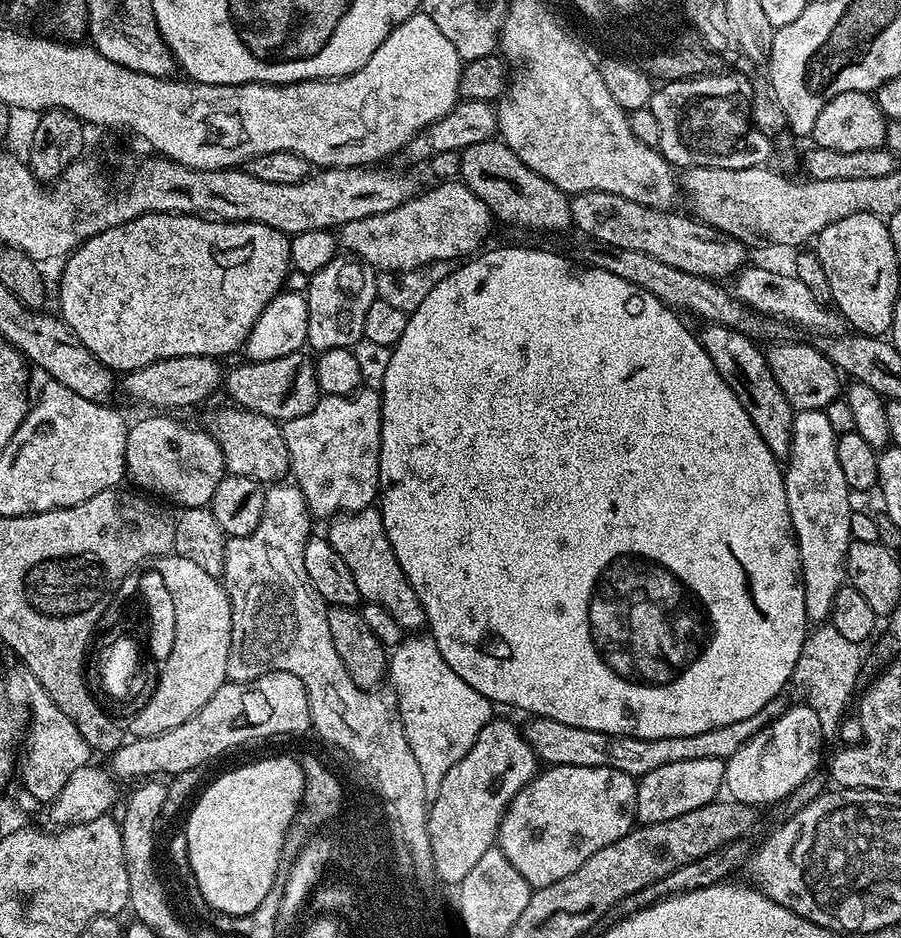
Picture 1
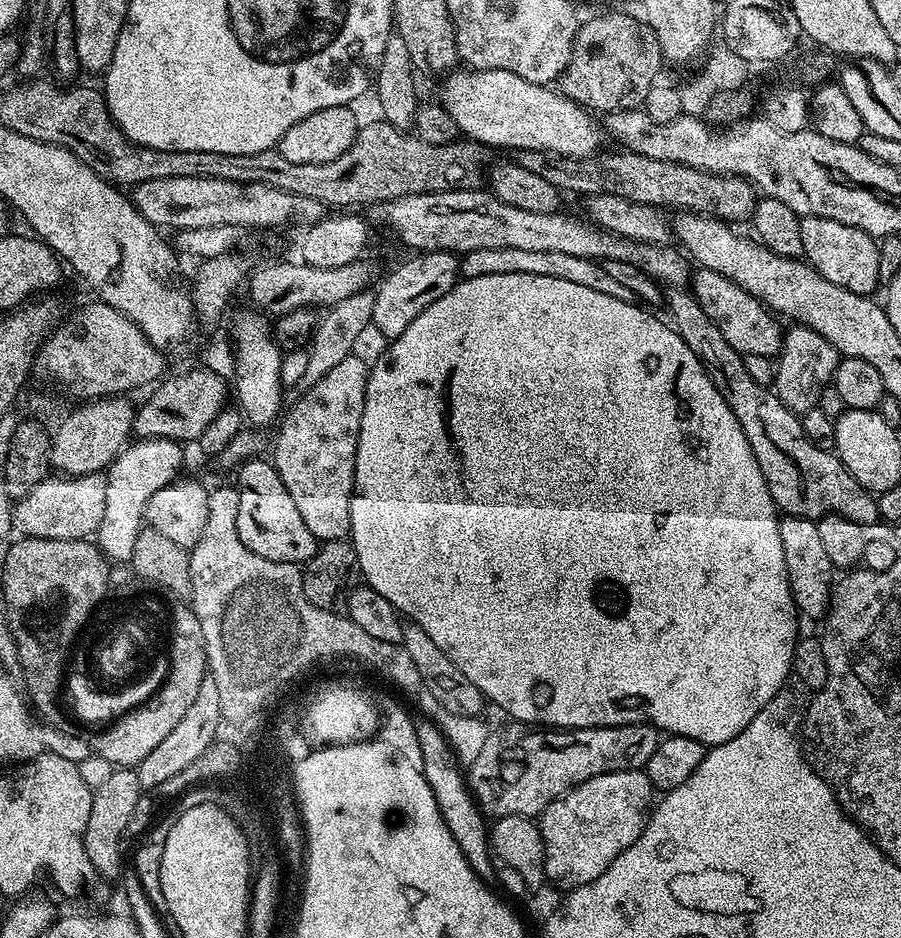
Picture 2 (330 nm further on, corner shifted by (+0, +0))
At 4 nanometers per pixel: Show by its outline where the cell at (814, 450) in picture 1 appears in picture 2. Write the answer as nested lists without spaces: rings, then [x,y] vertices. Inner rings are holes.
[[[792,326],[784,332],[784,346],[780,349],[778,363],[774,368],[774,391],[776,397],[791,412],[803,414],[817,407],[823,388],[833,383],[833,376],[842,357],[836,348],[822,334],[813,328]]]

